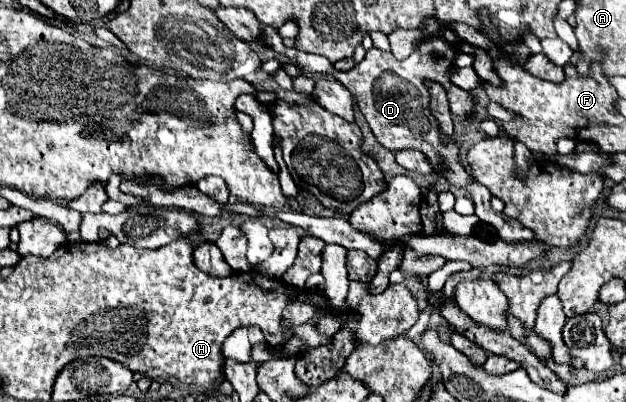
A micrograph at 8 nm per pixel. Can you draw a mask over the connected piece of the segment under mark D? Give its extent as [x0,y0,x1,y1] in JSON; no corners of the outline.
[284,47,534,243]

